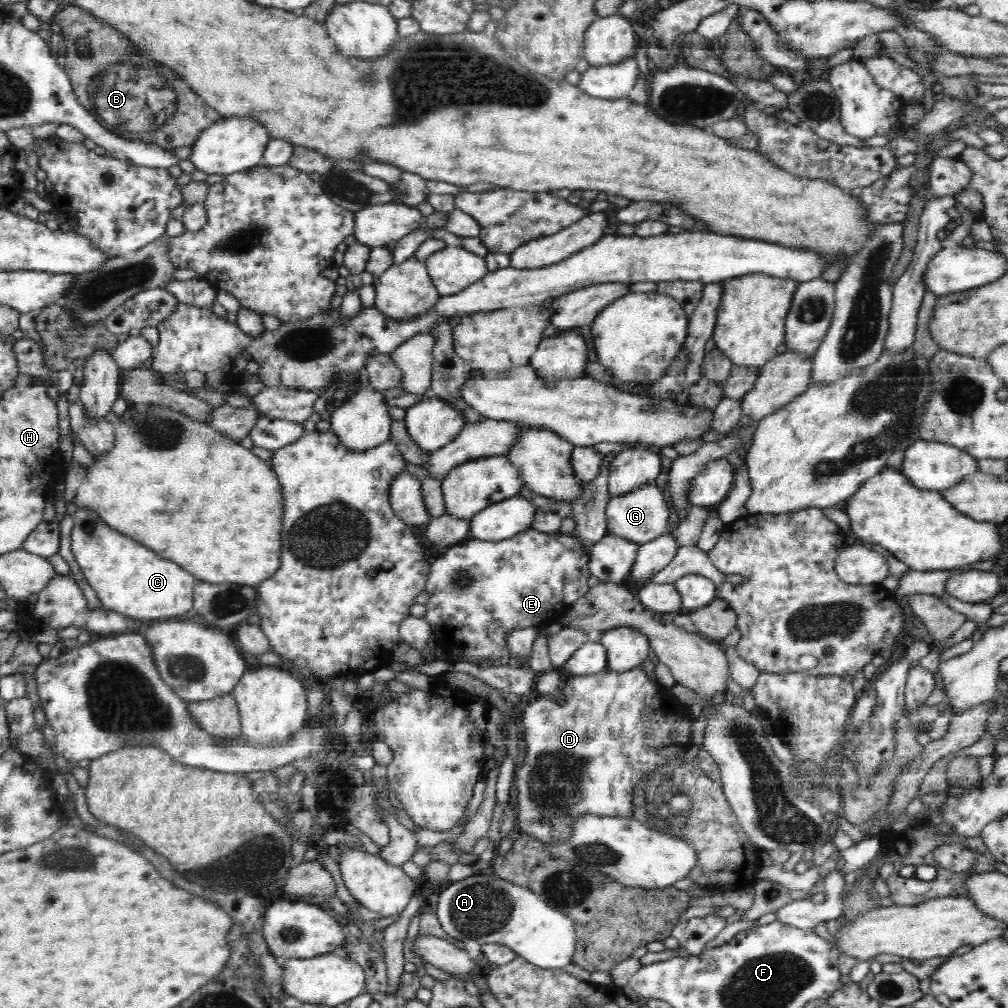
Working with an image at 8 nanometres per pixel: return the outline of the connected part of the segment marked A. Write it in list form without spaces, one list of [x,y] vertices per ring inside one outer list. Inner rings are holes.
[[[478,873],[478,876],[444,884],[433,902],[442,928],[451,938],[461,941],[472,938],[480,944],[507,946],[517,956],[543,969],[562,969],[573,962],[575,923],[550,908],[543,896],[527,887]]]

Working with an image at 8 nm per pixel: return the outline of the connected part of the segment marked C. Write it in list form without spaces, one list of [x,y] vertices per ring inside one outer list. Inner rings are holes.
[[[78,508],[73,516],[70,538],[72,554],[84,574],[84,578],[100,599],[102,611],[120,613],[122,616],[140,618],[140,620],[142,618],[156,620],[156,618],[182,616],[188,610],[192,610],[194,586],[198,584],[198,580],[190,572],[182,570],[178,564],[158,558],[152,550],[148,550],[148,548],[140,546],[138,542],[130,540],[128,536],[112,530],[111,526],[102,522],[94,510]]]

